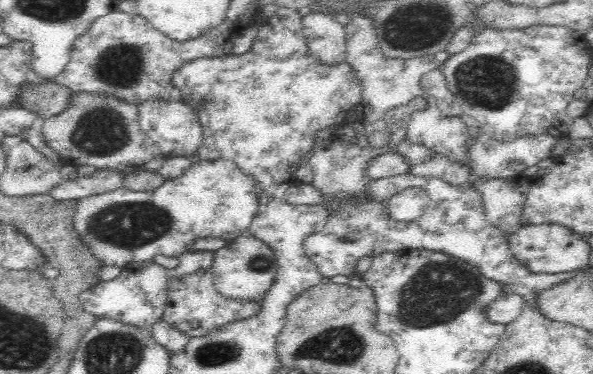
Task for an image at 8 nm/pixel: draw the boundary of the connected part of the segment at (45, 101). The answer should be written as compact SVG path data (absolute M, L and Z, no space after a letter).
M55 83L25 87L20 92L19 106L35 111L43 120L69 109L72 92Z

